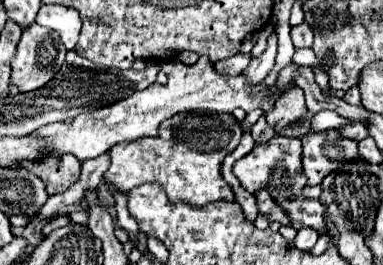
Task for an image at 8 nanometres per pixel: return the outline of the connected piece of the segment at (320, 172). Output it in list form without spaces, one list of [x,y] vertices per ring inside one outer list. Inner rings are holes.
[[[335,129],[323,133],[307,133],[303,139],[303,171],[309,185],[319,185],[323,177],[333,173],[333,161],[357,161],[357,141],[341,137]]]

